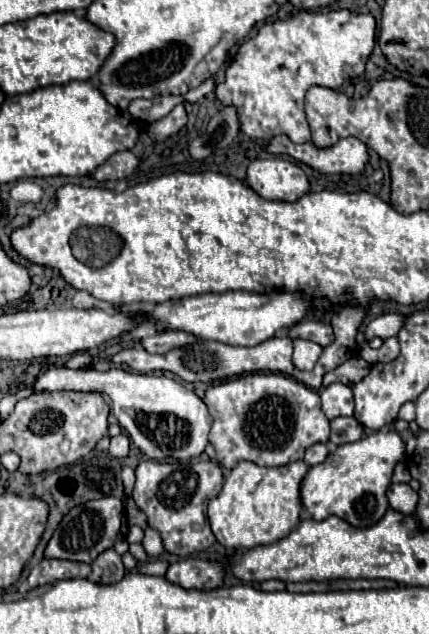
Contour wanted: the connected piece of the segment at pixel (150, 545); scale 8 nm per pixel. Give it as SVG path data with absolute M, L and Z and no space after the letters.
M147 528L147 530L145 530L143 548L145 548L145 552L147 552L149 556L153 556L153 558L157 558L157 556L165 550L165 548L163 548L163 540L161 540L161 536L159 536L157 530L153 530L153 528Z

